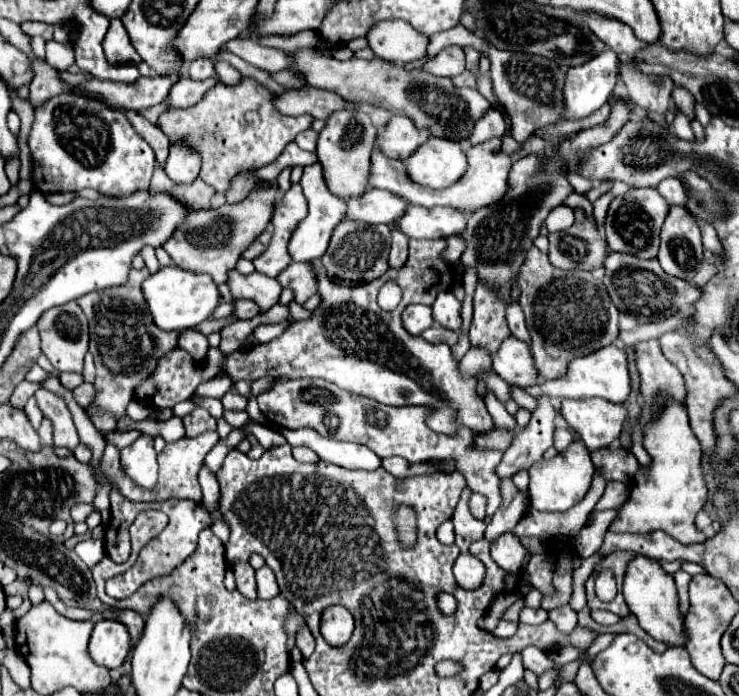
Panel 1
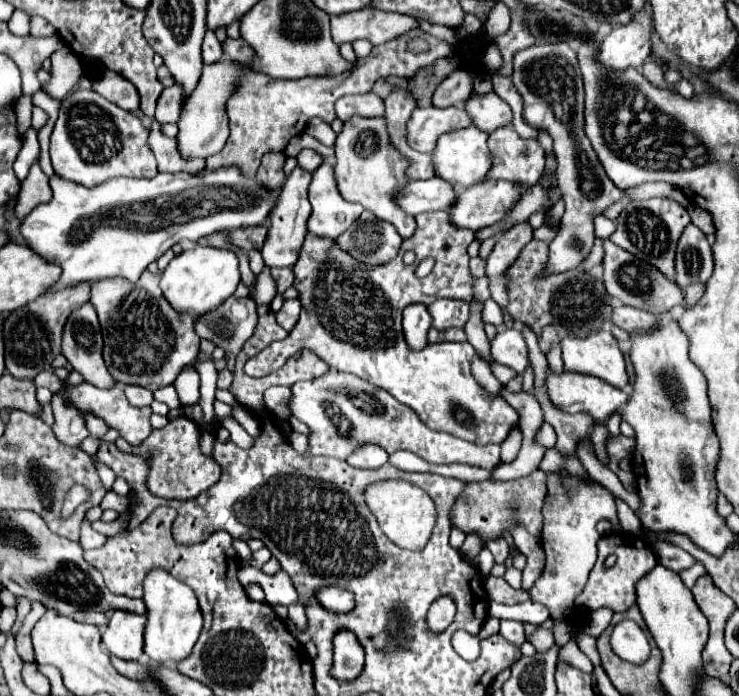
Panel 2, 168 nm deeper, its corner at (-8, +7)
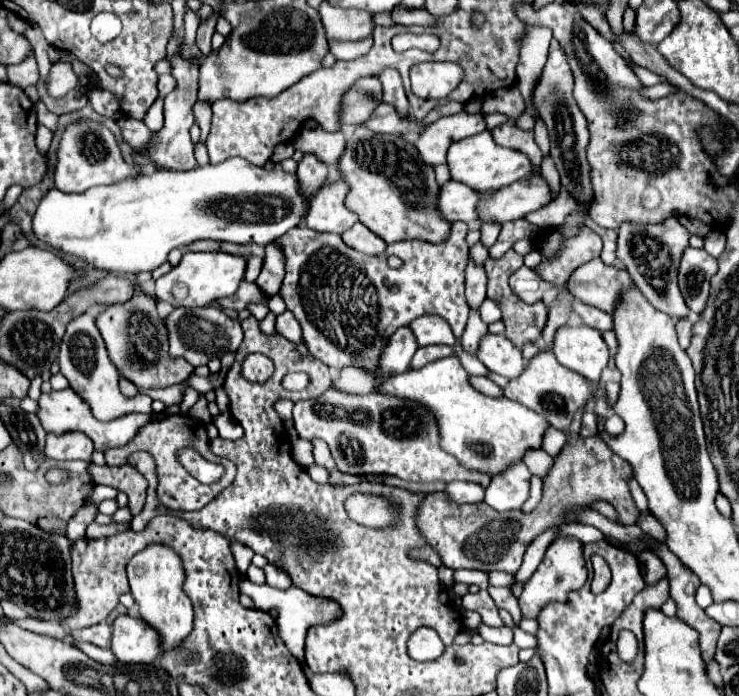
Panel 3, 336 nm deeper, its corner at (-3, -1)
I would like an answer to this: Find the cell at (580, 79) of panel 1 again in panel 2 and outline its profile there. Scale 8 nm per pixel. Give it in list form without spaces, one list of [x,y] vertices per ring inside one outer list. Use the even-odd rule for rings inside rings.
[[[650,8],[636,14],[636,18],[612,30],[596,52],[596,62],[612,72],[622,72],[628,68],[640,68],[650,58]]]

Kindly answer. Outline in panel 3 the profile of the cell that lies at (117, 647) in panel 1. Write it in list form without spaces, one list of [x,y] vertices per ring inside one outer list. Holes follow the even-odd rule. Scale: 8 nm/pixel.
[[[129,614],[113,622],[111,650],[121,664],[151,664],[161,654],[161,636],[145,620]]]

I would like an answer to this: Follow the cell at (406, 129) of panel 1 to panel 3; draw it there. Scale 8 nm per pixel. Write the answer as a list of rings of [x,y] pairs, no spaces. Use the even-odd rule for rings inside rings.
[[[459,112],[455,116],[445,116],[431,126],[421,128],[421,138],[415,146],[423,160],[427,160],[427,164],[447,164],[447,150],[451,142],[469,138],[483,130],[487,130],[483,116]]]

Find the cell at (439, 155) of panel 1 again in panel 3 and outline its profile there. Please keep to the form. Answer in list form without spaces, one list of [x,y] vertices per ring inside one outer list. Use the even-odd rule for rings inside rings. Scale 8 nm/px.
[[[489,130],[451,144],[451,148],[447,152],[447,164],[449,164],[453,180],[459,180],[459,182],[475,188],[477,192],[493,192],[493,190],[505,188],[507,184],[513,184],[515,180],[521,180],[521,178],[527,178],[533,174],[533,164],[531,164],[529,156],[515,148],[499,146],[493,140]]]

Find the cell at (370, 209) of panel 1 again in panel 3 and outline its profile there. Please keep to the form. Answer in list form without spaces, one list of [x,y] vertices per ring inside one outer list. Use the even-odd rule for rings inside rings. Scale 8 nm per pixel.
[[[447,182],[441,186],[439,194],[439,212],[455,222],[461,220],[465,224],[481,224],[479,214],[477,214],[477,202],[479,202],[479,192],[469,188],[463,182]]]

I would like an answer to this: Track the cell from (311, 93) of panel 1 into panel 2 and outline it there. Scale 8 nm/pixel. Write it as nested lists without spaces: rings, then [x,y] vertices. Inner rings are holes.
[[[372,92],[344,96],[336,102],[336,116],[342,122],[346,122],[354,114],[358,114],[358,116],[384,116],[384,102]]]

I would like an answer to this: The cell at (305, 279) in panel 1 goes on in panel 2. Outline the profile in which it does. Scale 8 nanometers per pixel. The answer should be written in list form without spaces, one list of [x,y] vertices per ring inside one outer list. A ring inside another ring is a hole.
[[[272,268],[272,276],[276,276],[278,292],[286,292],[294,284],[294,270],[292,268]]]

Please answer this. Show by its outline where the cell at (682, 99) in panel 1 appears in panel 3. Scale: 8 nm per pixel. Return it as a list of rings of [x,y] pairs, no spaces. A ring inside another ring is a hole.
[[[631,64],[631,68],[633,68],[635,76],[637,76],[639,80],[641,80],[641,84],[643,84],[643,86],[653,86],[653,84],[661,82],[661,78],[659,78],[657,74],[653,74],[651,70],[647,70],[647,68],[643,68],[643,66],[637,66],[637,64]]]

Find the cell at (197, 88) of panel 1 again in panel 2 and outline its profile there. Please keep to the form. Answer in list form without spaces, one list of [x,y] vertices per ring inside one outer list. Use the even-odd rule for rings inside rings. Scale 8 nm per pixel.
[[[174,84],[170,88],[164,88],[160,98],[158,98],[158,106],[156,106],[156,120],[160,124],[164,122],[178,122],[182,108],[184,108],[184,90],[182,84]]]

